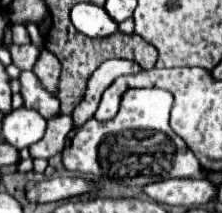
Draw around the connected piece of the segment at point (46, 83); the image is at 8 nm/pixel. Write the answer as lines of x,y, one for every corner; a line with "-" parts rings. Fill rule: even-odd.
43,49
35,67
33,67
33,73
41,81
43,89
49,91
53,97
57,97
60,72
61,64
57,57
47,49

